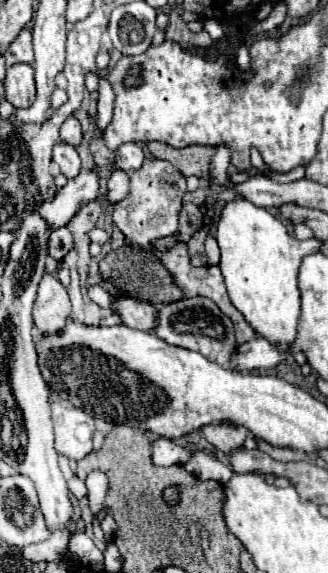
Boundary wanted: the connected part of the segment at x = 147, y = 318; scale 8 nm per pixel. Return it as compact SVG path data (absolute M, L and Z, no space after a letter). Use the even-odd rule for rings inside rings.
M118 297L116 299L116 307L118 307L118 315L122 317L122 321L132 327L132 329L140 329L140 331L152 331L154 329L154 319L156 319L156 309L150 303L142 303L142 301L134 301L128 297Z

